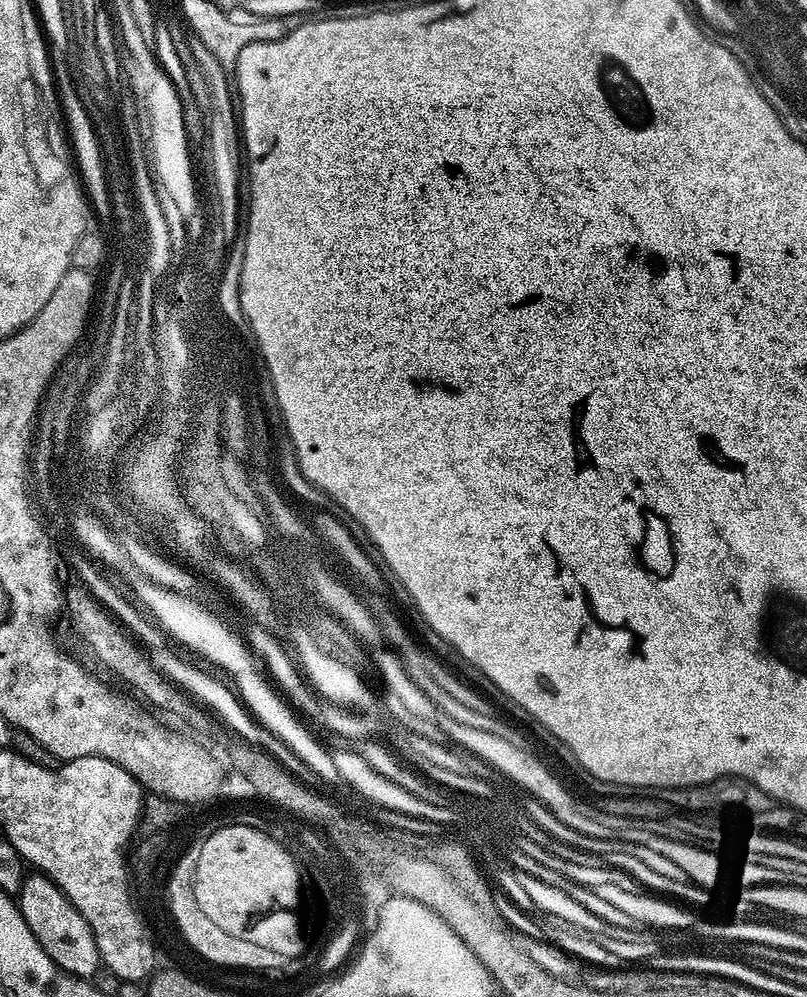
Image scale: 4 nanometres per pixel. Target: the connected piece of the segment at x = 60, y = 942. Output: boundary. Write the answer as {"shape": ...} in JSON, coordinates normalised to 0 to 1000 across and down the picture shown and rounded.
{"shape":[[[53,877],[31,878],[22,896],[22,906],[27,921],[32,921],[32,929],[37,929],[52,953],[57,953],[57,957],[62,957],[64,964],[77,973],[82,973],[88,979],[110,981],[126,969],[124,954],[116,945],[116,937],[107,921],[97,917],[94,910],[87,906],[79,894],[64,882]]]}

